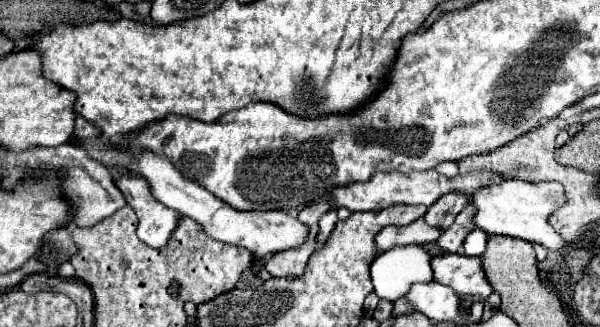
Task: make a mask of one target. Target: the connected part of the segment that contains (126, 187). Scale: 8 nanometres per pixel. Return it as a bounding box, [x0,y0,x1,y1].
[115,173,179,249]

